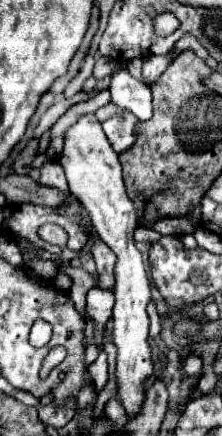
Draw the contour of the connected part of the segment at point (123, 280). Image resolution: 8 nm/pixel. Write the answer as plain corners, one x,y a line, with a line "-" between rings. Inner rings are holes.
85,114
79,118
79,122
75,126
71,126
65,132
65,146
61,152
61,166
65,170
67,182
69,182
69,192
79,200
79,204
89,212
93,230
99,234
99,238
115,252
117,262
115,262
115,308
113,308
113,344
117,346
117,384
119,384
119,398
121,404
125,408
127,414
137,414
141,404
143,404
143,392
141,392
141,384
145,378
149,378
153,374
153,362
151,362
151,348
147,344
147,336
149,336
149,316
147,316
147,304
151,302
151,286
149,286
149,278
143,266
143,258
141,252
135,246
133,240
133,232
137,228
137,208
131,202
131,198
125,192
123,186
123,178
121,178
121,164
117,158
117,152
111,148
101,122
95,120
95,114

